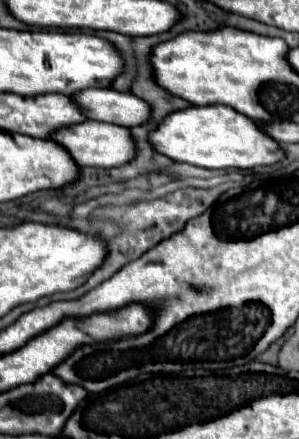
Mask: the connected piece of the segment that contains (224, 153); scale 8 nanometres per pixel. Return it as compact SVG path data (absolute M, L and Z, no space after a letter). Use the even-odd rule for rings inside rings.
M189 106L167 114L161 124L149 132L149 144L175 162L187 162L201 168L253 168L269 166L283 158L279 142L259 132L259 126L247 116L227 106Z

